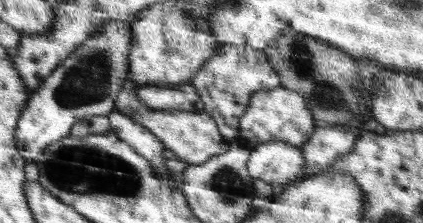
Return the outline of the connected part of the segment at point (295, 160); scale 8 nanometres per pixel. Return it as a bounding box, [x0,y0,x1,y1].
[247,141,307,190]

